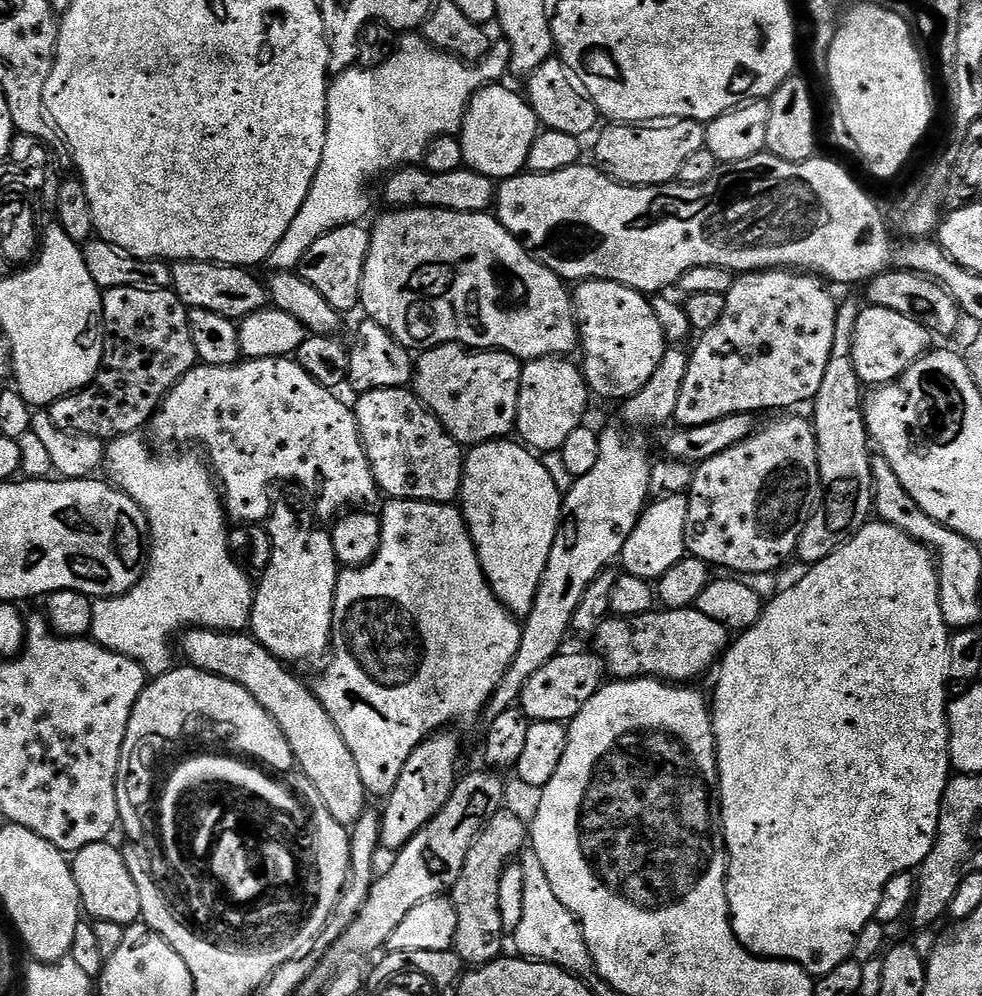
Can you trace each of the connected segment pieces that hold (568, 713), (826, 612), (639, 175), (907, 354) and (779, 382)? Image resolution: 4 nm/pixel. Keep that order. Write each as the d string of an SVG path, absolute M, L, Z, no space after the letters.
M561 651L522 690L518 707L527 714L529 721L535 722L571 722L580 713L582 706L594 698L596 691L602 687L602 661L599 656L588 652Z
M869 522L858 529L845 544L838 546L826 558L811 565L808 572L797 584L789 586L785 592L780 592L771 601L765 603L758 622L752 628L739 633L731 641L730 647L723 653L719 661L720 677L716 680L716 693L710 696L710 711L712 714L712 733L716 739L716 775L718 777L718 803L720 806L720 831L724 833L724 851L728 853L728 912L732 916L732 929L738 942L753 956L770 960L789 960L792 964L802 966L809 976L819 978L830 974L834 966L842 966L842 962L852 959L854 942L858 942L858 934L867 924L876 920L878 902L882 899L882 890L894 874L902 874L909 870L919 869L936 841L936 831L940 825L940 803L950 779L950 761L948 758L948 684L950 673L948 670L948 642L950 629L942 618L942 606L938 594L938 565L927 544L920 544L910 538L902 530L883 522Z
M658 118L641 124L612 122L607 127L604 133L601 131L595 137L595 163L619 184L633 184L636 188L673 183L679 177L686 158L705 147L705 125L690 118Z
M861 307L852 339L852 361L854 370L858 370L861 385L879 386L899 380L915 360L929 351L928 340L930 333L914 322L914 318L906 318L906 314L885 308Z
M765 270L762 272L745 272L737 275L732 281L730 289L725 297L726 310L722 310L722 318L718 318L715 326L710 330L699 333L696 349L691 349L688 357L688 369L686 370L686 382L682 382L682 394L678 394L678 406L674 417L675 423L681 428L693 428L702 426L706 422L714 422L723 416L730 414L757 414L767 408L784 408L780 410L792 410L795 404L807 405L815 400L818 394L818 386L822 386L822 377L826 374L826 362L830 362L830 350L834 350L834 326L836 325L836 309L838 300L835 300L827 292L825 281L815 274L805 274L800 270Z

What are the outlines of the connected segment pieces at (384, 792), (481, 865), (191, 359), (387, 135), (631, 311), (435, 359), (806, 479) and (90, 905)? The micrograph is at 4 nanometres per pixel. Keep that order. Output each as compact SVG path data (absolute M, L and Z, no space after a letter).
M392 500L385 506L384 512L379 513L379 517L382 534L374 558L361 568L344 568L336 579L336 605L332 611L332 643L330 659L327 661L328 669L314 683L317 698L322 702L326 714L334 718L334 726L338 726L342 742L350 746L350 754L354 754L354 762L358 762L358 774L362 774L362 786L372 798L386 798L394 790L394 782L398 782L398 774L402 774L406 758L410 758L412 751L433 732L447 729L455 720L468 720L475 712L483 713L487 709L488 699L494 694L498 682L502 682L514 654L518 654L522 631L521 621L492 593L492 587L484 577L476 547L472 544L472 535L468 533L464 513L455 503Z
M508 811L495 812L484 823L484 828L470 846L470 854L466 854L458 882L450 889L450 899L458 918L454 950L468 966L488 964L491 960L501 959L503 953L500 951L504 948L506 936L502 914L498 910L498 882L502 882L504 867L525 851L530 840L526 820Z
M110 288L103 293L104 297L104 353L98 374L91 382L85 386L81 392L75 392L69 396L64 396L61 400L55 400L50 406L50 415L54 426L63 432L77 432L79 436L93 436L105 442L116 440L120 436L130 436L141 431L140 427L147 425L152 417L160 408L160 403L168 396L168 392L181 378L190 371L191 368L197 367L198 361L194 342L190 339L190 322L188 321L188 309L184 303L176 297L175 292L167 288Z
M404 34L408 36L399 37L398 47L389 55L388 59L382 64L377 64L375 68L365 68L363 66L355 66L349 72L344 72L340 77L333 79L328 85L328 125L326 126L326 146L322 146L322 162L318 162L318 174L314 174L314 182L310 182L310 194L306 194L306 202L302 202L302 210L298 210L298 214L294 214L294 222L290 222L290 230L286 230L286 234L282 234L282 242L278 242L278 246L274 246L274 250L267 258L266 264L269 269L277 272L291 272L302 262L302 258L306 250L310 250L310 246L314 246L314 242L318 242L318 238L322 238L326 234L330 234L330 230L341 228L347 224L360 224L363 216L368 212L368 183L375 178L379 172L383 174L391 173L397 168L415 165L417 162L423 161L424 151L430 141L436 140L440 136L456 136L460 128L464 125L464 115L468 109L468 103L472 101L472 96L478 89L483 88L486 84L495 84L503 81L509 75L510 69L510 46L508 41L500 38L496 44L493 43L489 47L488 55L483 57L479 62L468 63L463 59L457 58L451 54L445 54L443 51L437 50L429 45L428 41L420 34Z
M581 280L572 292L576 310L578 348L584 351L582 371L593 397L629 400L650 382L658 362L662 362L666 341L662 325L654 318L652 301L645 293L609 280Z
M439 344L436 348L419 353L414 364L414 391L424 407L436 415L438 422L442 422L444 429L460 445L485 444L488 440L505 439L515 429L521 367L521 361L509 352L473 350L459 344Z
M784 414L781 420L776 420L773 424L768 424L764 429L753 431L752 435L747 436L742 442L738 442L734 446L730 446L730 450L722 450L722 454L718 454L714 458L704 461L692 473L692 486L688 489L686 495L688 497L688 513L686 514L686 552L687 555L694 558L702 558L702 562L706 562L713 569L729 568L729 573L744 574L740 572L772 572L775 568L780 568L784 564L784 560L792 560L796 547L798 546L798 538L802 534L802 530L806 526L806 522L810 518L813 507L818 499L820 491L820 475L818 474L818 450L816 449L816 430L811 419L800 416L792 416L796 414Z
M112 842L87 844L71 857L74 882L78 886L80 907L92 915L93 921L118 922L125 926L140 920L142 901L138 899L138 886L134 874L130 874L128 856L120 853Z

